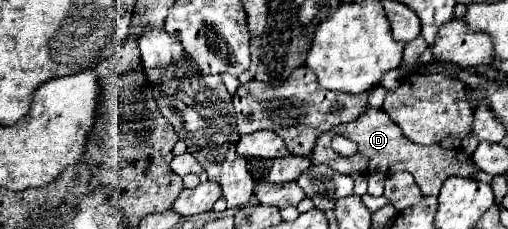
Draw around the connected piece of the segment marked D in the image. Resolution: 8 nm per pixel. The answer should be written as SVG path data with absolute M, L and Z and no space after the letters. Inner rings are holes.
M368 108L364 116L360 116L358 120L350 122L350 124L340 124L336 128L332 128L328 134L320 136L312 154L312 162L314 164L328 164L330 168L334 168L340 174L354 174L354 172L362 172L362 174L372 174L372 172L382 172L382 174L396 174L396 172L410 172L414 174L416 184L420 186L424 196L438 196L442 184L446 178L450 176L460 176L460 178L476 178L476 164L470 160L472 156L466 154L464 150L444 150L438 144L430 144L430 146L422 146L416 142L410 142L400 128L396 128L396 124L388 118L386 112L376 110L376 108ZM340 134L346 136L348 140L352 140L358 146L358 152L350 158L340 156L338 152L334 152L330 148L332 138Z

